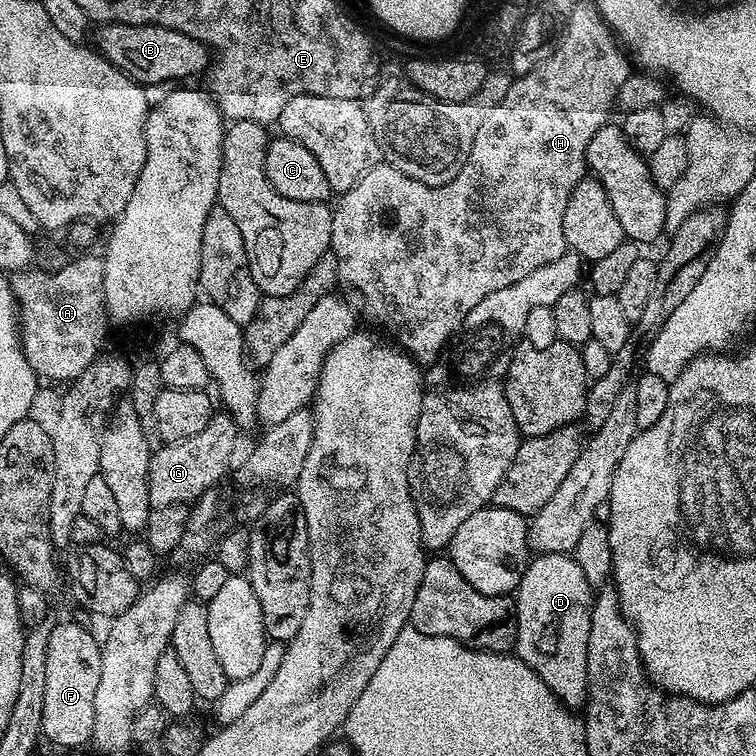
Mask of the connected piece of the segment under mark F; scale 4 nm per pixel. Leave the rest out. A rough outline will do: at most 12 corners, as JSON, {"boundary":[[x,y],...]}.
{"boundary":[[56,624],[46,652],[43,739],[94,734],[101,645]]}

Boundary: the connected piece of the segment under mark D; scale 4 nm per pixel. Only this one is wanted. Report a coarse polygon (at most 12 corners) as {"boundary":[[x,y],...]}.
{"boundary":[[571,555],[529,559],[515,655],[568,710],[588,699],[594,588]]}

